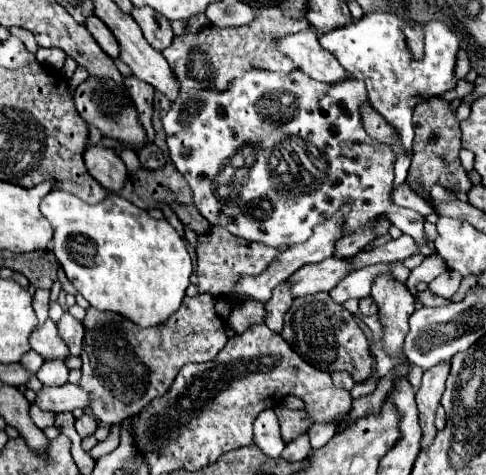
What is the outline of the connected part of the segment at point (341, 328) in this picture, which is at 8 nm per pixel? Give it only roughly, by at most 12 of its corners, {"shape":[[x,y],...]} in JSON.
{"shape":[[326,292],[296,298],[282,338],[318,370],[372,374],[368,340]]}

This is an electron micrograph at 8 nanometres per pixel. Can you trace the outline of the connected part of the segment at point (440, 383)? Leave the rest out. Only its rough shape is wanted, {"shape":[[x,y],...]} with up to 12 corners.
{"shape":[[450,366],[426,370],[416,392],[422,450],[434,436],[434,416]]}

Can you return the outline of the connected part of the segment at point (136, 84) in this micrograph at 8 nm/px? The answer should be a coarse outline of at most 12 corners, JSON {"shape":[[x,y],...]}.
{"shape":[[136,76],[126,88],[140,114],[148,142],[154,142],[154,88]]}

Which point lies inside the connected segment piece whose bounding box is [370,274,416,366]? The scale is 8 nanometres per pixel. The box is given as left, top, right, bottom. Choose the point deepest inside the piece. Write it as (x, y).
(395, 303)

